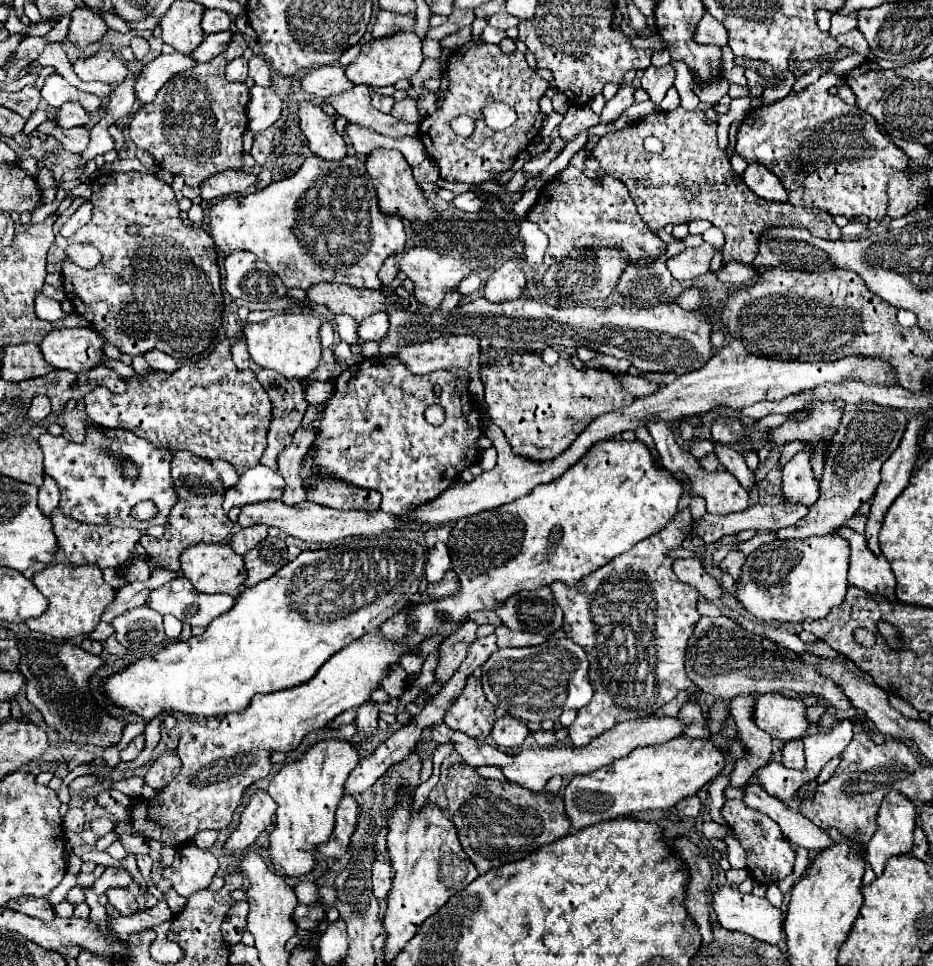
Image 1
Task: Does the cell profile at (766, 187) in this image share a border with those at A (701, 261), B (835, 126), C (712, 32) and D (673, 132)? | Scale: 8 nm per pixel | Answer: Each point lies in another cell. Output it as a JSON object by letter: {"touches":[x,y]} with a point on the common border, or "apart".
{"A":"apart","B":{"touches":[774,174]},"C":"apart","D":{"touches":[760,196]}}

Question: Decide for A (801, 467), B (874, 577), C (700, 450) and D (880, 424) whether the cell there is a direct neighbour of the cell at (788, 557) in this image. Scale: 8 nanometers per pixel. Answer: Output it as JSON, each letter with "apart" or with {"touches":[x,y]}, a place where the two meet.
{"A":"apart","B":{"touches":[848,555]},"C":"apart","D":{"touches":[806,537]}}

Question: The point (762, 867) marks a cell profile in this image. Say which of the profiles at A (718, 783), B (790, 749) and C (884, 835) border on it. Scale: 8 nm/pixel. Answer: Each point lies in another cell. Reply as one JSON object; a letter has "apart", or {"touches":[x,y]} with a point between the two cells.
{"A":{"touches":[720,813]},"B":"apart","C":"apart"}

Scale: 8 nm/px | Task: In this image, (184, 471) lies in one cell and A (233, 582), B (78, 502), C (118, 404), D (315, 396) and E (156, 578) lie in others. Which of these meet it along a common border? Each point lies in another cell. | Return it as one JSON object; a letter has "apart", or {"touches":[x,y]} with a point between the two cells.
{"A":{"touches":[197,543]},"B":{"touches":[174,487]},"C":{"touches":[193,453]},"D":"apart","E":{"touches":[168,569]}}

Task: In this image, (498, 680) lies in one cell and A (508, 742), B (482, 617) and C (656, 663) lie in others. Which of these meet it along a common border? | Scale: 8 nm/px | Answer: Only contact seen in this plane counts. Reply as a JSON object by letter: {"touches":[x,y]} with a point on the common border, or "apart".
{"A":{"touches":[515,717]},"B":"apart","C":{"touches":[588,669]}}

